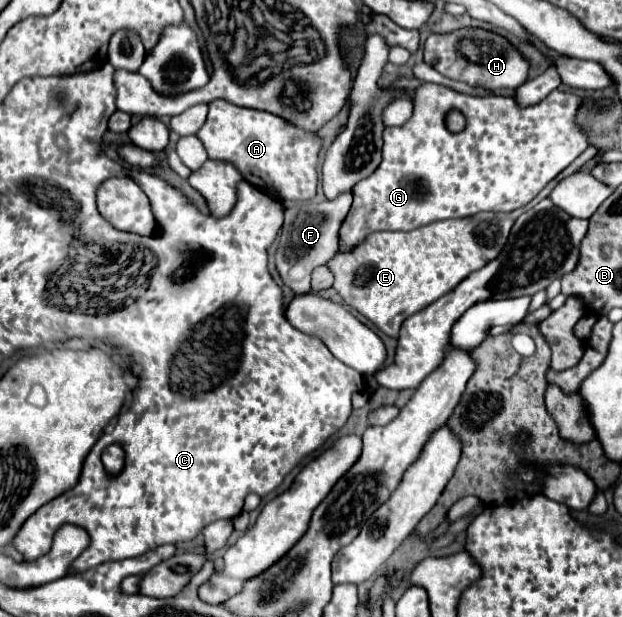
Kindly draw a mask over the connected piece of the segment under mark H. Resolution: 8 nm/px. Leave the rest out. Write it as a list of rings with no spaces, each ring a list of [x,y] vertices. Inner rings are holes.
[[[459,29],[447,35],[429,35],[425,41],[425,63],[447,79],[463,81],[471,87],[481,87],[487,91],[517,89],[527,81],[529,69],[529,63],[511,47],[507,39],[483,29]],[[459,49],[473,49],[473,61],[467,59]]]

